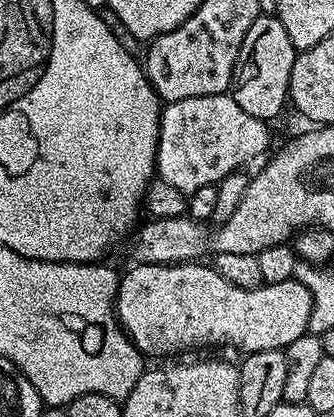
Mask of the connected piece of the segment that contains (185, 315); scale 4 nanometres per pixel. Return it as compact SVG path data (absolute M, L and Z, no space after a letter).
M189 262L187 264L136 264L128 273L120 276L120 286L116 289L116 318L124 333L132 340L132 345L145 357L168 356L171 352L184 352L187 348L200 348L203 344L233 344L241 348L241 353L247 354L258 350L274 350L275 348L287 349L294 338L305 335L308 332L308 319L312 313L312 296L295 278L286 282L274 282L273 284L261 284L254 290L242 290L238 286L230 286L222 274L216 272L215 267L204 265L204 262Z

